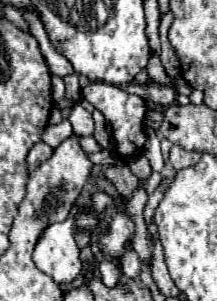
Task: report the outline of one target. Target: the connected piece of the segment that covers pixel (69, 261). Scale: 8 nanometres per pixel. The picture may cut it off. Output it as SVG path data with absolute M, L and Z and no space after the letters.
M73 218L49 224L33 250L33 262L57 284L73 282L81 272L79 248L73 238Z

